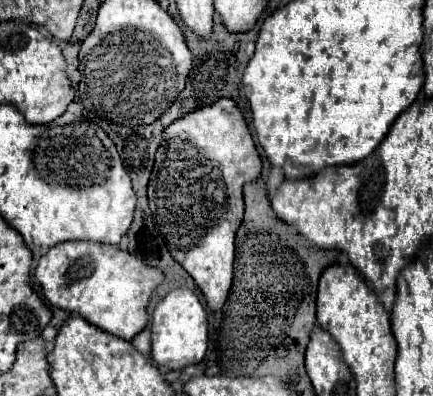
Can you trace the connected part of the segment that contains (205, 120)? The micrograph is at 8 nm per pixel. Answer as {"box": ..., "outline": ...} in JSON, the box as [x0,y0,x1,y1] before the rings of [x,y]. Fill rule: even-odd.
{"box":[148,98,262,310],"outline":[[[232,98],[196,108],[162,132],[148,182],[154,224],[170,244],[170,254],[202,290],[208,308],[220,310],[234,270],[234,238],[244,216],[242,186],[260,178],[262,160],[242,110]]]}

